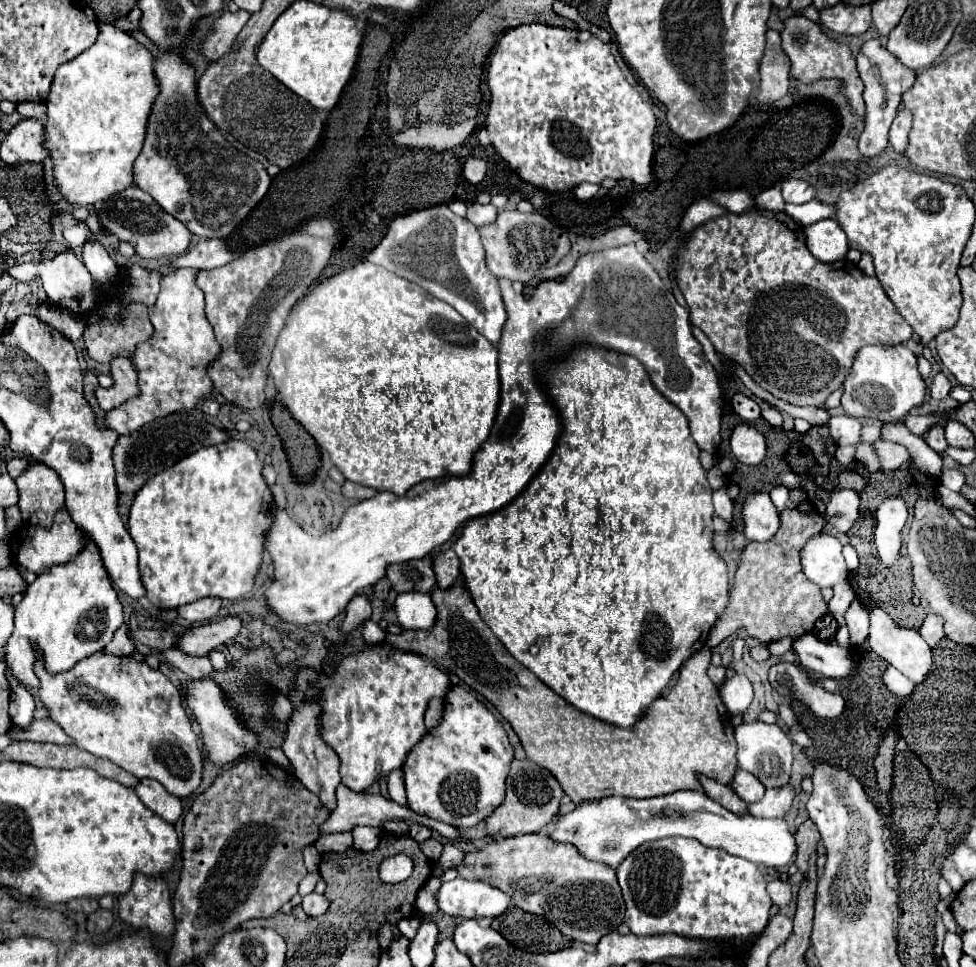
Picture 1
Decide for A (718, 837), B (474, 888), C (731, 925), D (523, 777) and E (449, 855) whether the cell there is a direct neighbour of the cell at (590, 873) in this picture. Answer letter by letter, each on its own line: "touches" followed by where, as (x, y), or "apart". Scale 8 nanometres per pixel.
A: touches (579, 852)
B: touches (490, 884)
C: touches (621, 895)
D: touches (518, 835)
E: touches (462, 863)

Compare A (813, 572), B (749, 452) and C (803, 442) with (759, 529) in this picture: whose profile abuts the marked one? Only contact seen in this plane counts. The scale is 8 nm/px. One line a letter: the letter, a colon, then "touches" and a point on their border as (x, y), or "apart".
A: apart
B: apart
C: touches (756, 492)

